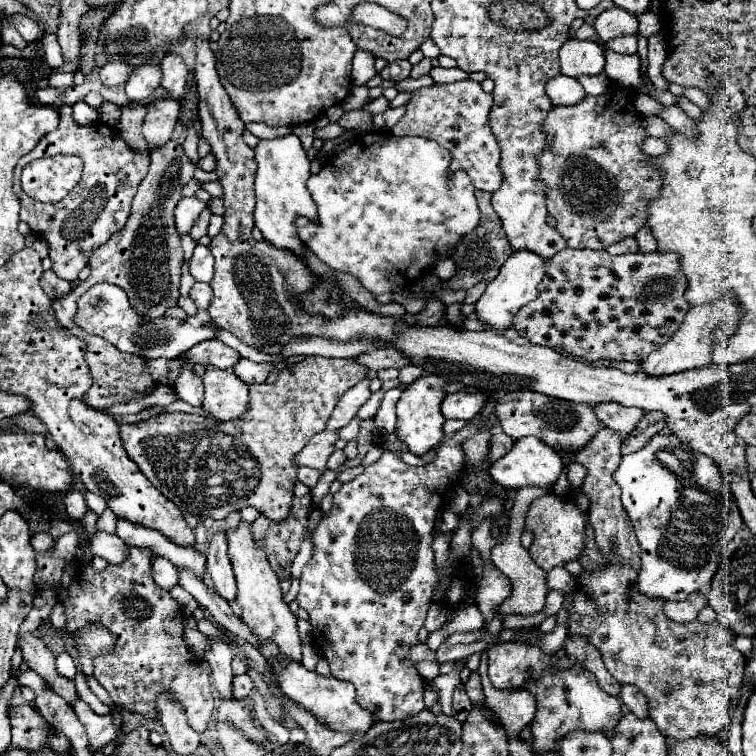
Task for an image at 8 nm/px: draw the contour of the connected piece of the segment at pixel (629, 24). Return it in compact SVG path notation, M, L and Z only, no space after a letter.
M619 6L605 10L603 14L597 16L597 22L595 22L595 30L601 42L607 42L609 38L623 36L623 34L637 34L637 26L639 26L637 16L629 14Z

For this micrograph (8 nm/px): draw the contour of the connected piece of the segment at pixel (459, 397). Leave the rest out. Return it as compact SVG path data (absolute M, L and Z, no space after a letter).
M457 392L457 394L447 394L441 404L441 412L447 420L463 420L469 422L475 418L481 408L485 406L485 394L481 392Z

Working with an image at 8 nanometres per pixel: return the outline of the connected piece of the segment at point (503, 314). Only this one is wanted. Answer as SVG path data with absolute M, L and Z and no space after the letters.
M529 250L513 252L511 258L501 268L499 278L495 278L493 282L489 282L487 290L477 300L477 304L475 304L477 320L481 320L483 324L487 324L487 328L491 328L491 330L513 328L513 318L515 318L517 310L521 306L525 306L527 302L531 302L533 298L537 298L537 294L539 294L537 292L537 284L541 282L543 274L545 274L545 262L541 258L537 258L537 254L533 254Z

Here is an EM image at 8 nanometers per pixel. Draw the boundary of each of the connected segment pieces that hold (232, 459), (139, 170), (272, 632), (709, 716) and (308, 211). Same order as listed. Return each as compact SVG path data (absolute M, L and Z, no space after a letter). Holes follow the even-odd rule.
M307 356L303 362L281 370L275 384L253 384L249 386L249 410L235 418L221 422L217 418L201 414L161 414L161 418L149 418L139 424L119 422L119 434L127 456L139 466L139 470L153 482L153 486L179 506L185 514L199 518L223 520L231 512L239 512L247 506L257 508L273 522L283 522L289 516L293 488L297 484L297 462L295 456L311 440L313 434L321 432L335 410L339 398L367 376L363 364L355 358L323 358Z
M63 104L59 108L59 126L57 130L49 132L41 138L41 142L25 154L17 166L15 166L15 186L13 192L21 202L21 220L29 224L29 228L49 244L49 258L51 258L51 270L67 280L75 282L77 274L87 266L87 260L91 252L105 244L111 234L121 230L129 218L131 202L137 192L137 186L145 178L149 170L149 154L131 150L127 142L117 134L117 130L109 128L103 122L95 122L89 126L79 126L73 120L73 110L69 104ZM55 154L75 154L85 162L85 170L81 176L81 182L59 202L59 204L41 204L37 200L31 200L19 184L21 170L27 162L55 156Z
M241 520L241 524L235 530L227 532L229 542L229 560L237 578L237 604L243 608L243 622L257 634L257 638L273 640L279 648L279 654L287 660L301 660L301 638L297 632L297 616L289 610L289 606L281 598L281 586L277 574L271 570L265 552L257 546L251 528L247 522Z
M603 428L583 450L577 452L577 462L587 468L587 478L581 488L587 496L591 496L591 526L597 532L595 542L597 548L605 552L607 564L599 572L593 574L585 572L581 578L577 578L577 584L581 586L577 586L571 596L573 610L569 614L569 632L585 636L589 644L601 650L607 670L613 674L613 678L617 678L619 684L633 684L645 694L649 702L649 718L667 738L683 742L689 738L713 736L725 724L729 724L727 720L729 702L743 682L745 656L733 648L731 632L725 630L723 626L717 626L717 622L677 624L665 618L663 612L665 602L653 602L637 592L635 578L639 570L639 542L631 528L629 516L621 506L621 488L613 480L613 472L621 462L619 448L623 438L625 436L617 434L615 430Z
M287 134L283 138L275 140L261 140L255 148L255 160L257 160L257 178L255 178L255 226L261 230L263 240L273 244L275 248L289 250L297 258L303 258L305 244L301 242L297 234L295 220L299 216L317 220L315 202L307 190L307 180L311 176L309 172L309 158L295 134Z

